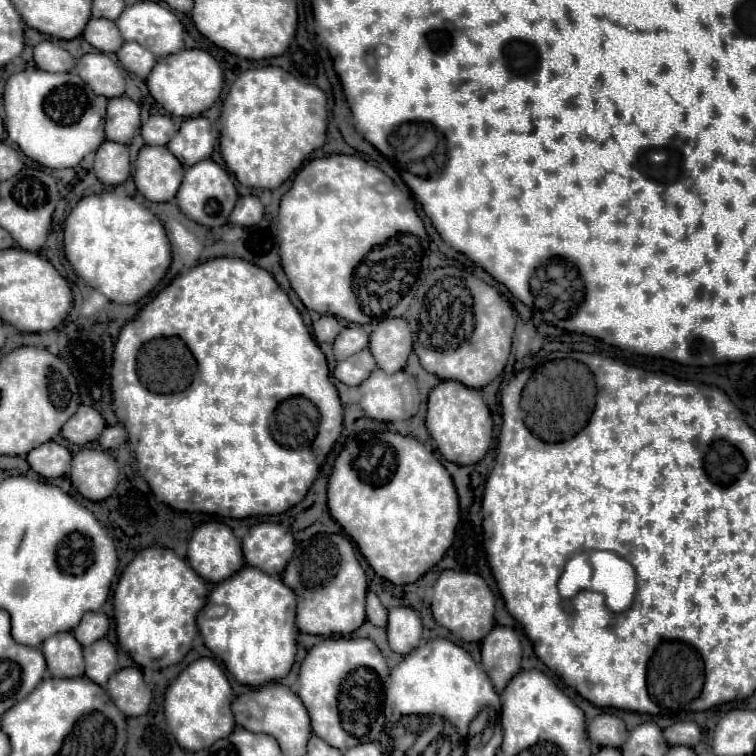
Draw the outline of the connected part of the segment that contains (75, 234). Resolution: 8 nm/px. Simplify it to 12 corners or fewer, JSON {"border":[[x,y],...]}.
{"border":[[82,198],[64,222],[76,274],[136,304],[166,274],[160,220],[134,198]]}

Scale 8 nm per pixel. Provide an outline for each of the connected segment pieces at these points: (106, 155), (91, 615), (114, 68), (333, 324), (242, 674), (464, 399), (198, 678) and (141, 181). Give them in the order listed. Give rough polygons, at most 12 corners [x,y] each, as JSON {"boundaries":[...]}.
{"boundaries":[[[104,140],[94,158],[96,178],[118,186],[130,176],[126,144]],[[88,612],[74,628],[82,646],[94,644],[108,632],[104,612]],[[108,54],[76,62],[82,80],[106,98],[124,94],[124,70]],[[336,316],[312,324],[318,342],[334,342],[342,324]],[[244,566],[198,616],[204,644],[248,686],[296,656],[296,596]],[[454,380],[428,396],[426,428],[448,462],[476,464],[492,444],[478,390]],[[212,658],[168,686],[164,716],[184,750],[234,728],[232,688]],[[142,146],[134,184],[150,202],[176,196],[182,164],[166,146]]]}

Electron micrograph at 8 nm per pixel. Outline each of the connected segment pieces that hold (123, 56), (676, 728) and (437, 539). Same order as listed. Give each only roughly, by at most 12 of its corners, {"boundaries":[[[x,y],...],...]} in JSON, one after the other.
{"boundaries":[[[124,42],[116,56],[128,72],[146,78],[156,56],[138,42]],[[676,722],[664,730],[670,746],[696,746],[700,726]],[[366,432],[328,508],[372,570],[416,582],[453,543],[458,494],[420,440]]]}

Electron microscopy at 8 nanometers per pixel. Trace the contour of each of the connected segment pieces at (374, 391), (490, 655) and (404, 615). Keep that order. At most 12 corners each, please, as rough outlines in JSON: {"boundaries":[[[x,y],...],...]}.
{"boundaries":[[[376,368],[360,384],[372,420],[408,420],[418,412],[416,380]],[[514,628],[482,640],[482,666],[498,694],[520,672]],[[406,606],[388,614],[388,644],[410,654],[422,636],[420,616]]]}

